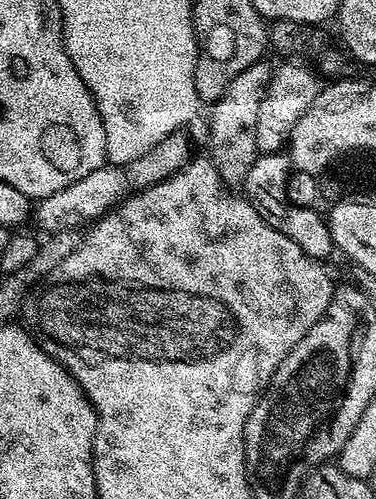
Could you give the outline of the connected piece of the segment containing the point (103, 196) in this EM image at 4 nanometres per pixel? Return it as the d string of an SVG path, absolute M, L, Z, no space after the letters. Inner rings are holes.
M185 133L169 134L156 144L144 156L132 160L126 166L107 164L96 172L88 172L84 180L76 180L76 184L68 184L68 188L60 188L60 192L52 192L52 196L41 199L33 207L32 218L42 232L55 234L61 230L78 230L87 224L93 224L105 214L110 213L115 206L130 197L132 192L146 190L176 173L186 165L192 157L190 142ZM86 222L86 223L85 223Z

